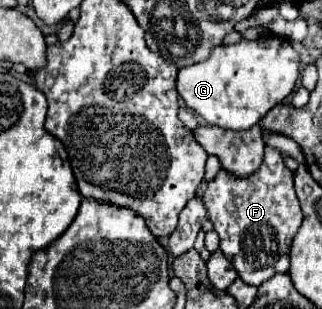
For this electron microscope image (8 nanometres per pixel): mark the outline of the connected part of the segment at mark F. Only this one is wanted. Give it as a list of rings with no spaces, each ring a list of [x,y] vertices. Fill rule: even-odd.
[[[266,147],[260,169],[248,177],[232,177],[232,173],[222,169],[208,183],[202,199],[214,231],[220,235],[220,249],[240,279],[258,287],[276,273],[288,271],[292,239],[302,225],[302,209],[294,191],[294,173],[276,149]]]

